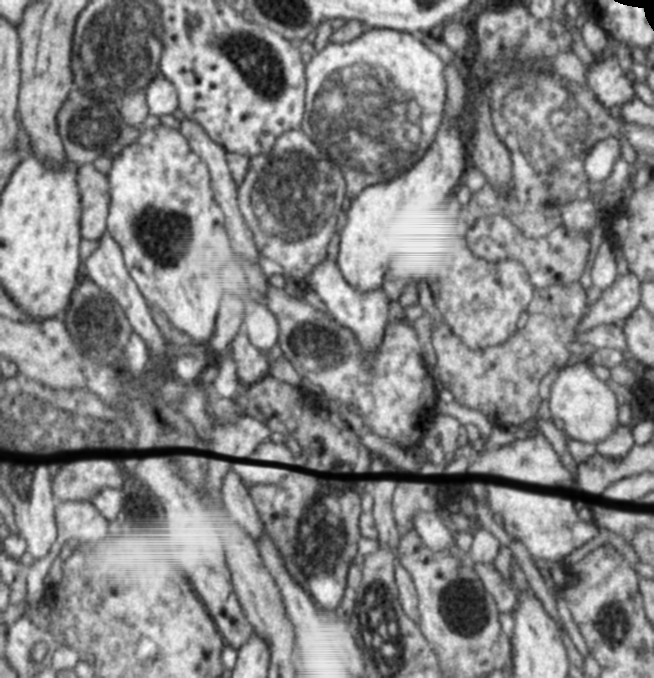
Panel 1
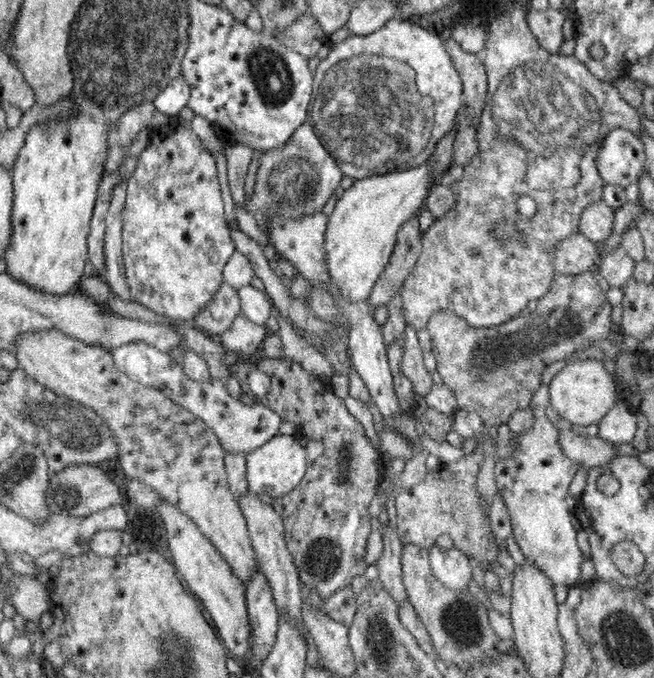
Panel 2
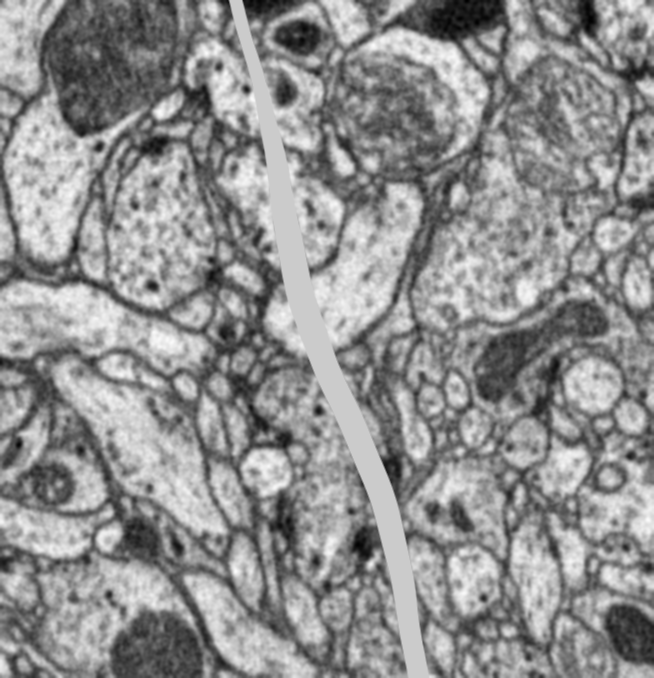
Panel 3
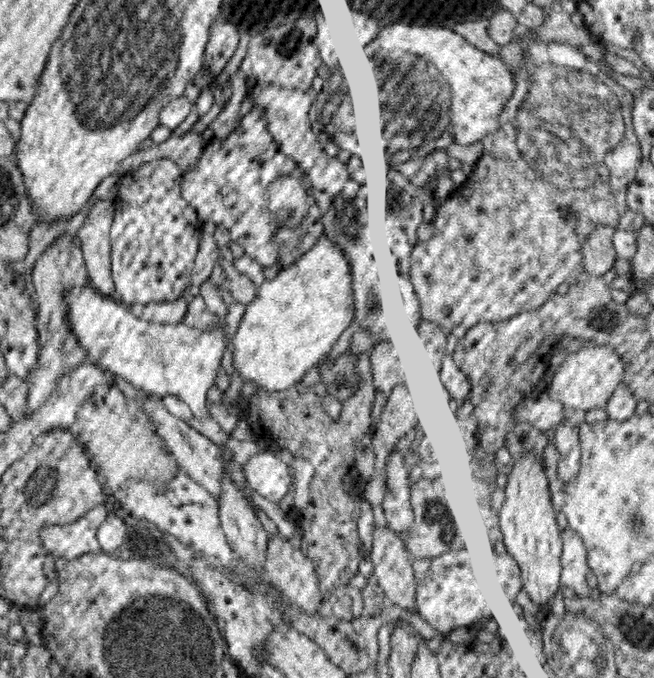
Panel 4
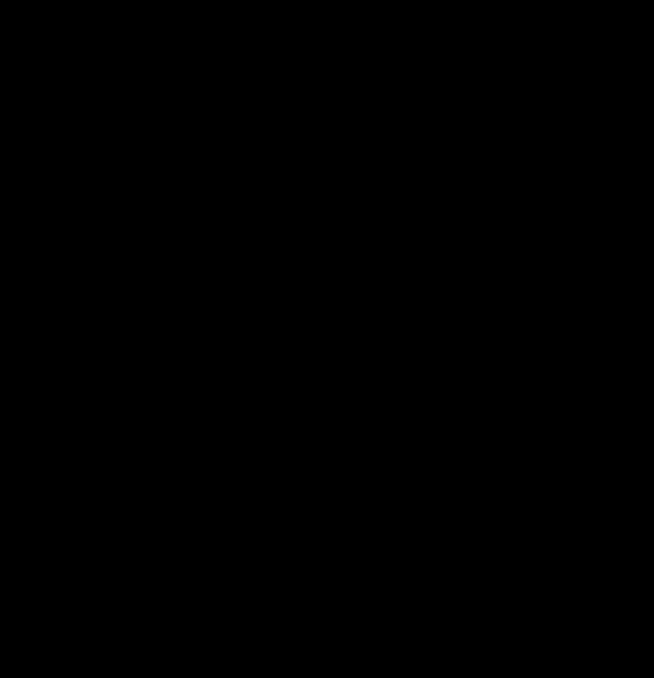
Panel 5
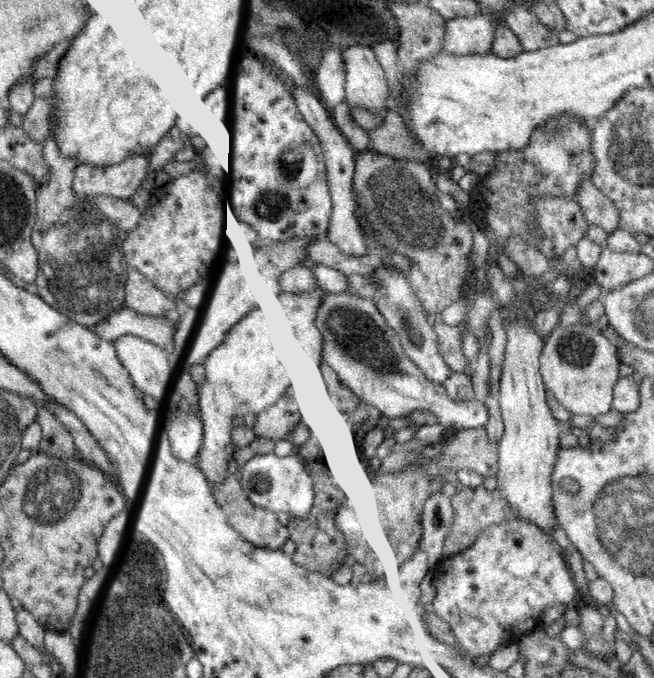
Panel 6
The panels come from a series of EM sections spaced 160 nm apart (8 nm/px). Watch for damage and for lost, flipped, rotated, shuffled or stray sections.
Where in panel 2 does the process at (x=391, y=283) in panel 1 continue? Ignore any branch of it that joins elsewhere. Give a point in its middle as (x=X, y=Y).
(x=408, y=247)

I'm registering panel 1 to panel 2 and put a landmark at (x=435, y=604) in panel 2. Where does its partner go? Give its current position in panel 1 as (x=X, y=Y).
(x=437, y=589)

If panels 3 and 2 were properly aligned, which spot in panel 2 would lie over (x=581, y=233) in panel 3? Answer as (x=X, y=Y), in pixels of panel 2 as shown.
(x=573, y=236)

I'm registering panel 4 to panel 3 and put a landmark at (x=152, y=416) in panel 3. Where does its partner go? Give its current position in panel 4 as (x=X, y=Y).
(x=141, y=423)

